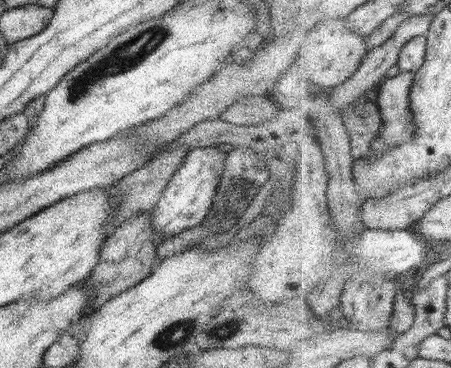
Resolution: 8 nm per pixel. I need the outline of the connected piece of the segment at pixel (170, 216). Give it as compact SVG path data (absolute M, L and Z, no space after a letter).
M218 146L189 150L184 163L179 170L176 170L164 189L162 197L152 209L154 214L152 226L156 228L155 234L159 234L160 241L176 237L184 233L186 229L194 228L206 221L206 216L214 203L216 189L221 182L223 168L228 164L226 155L218 149Z

